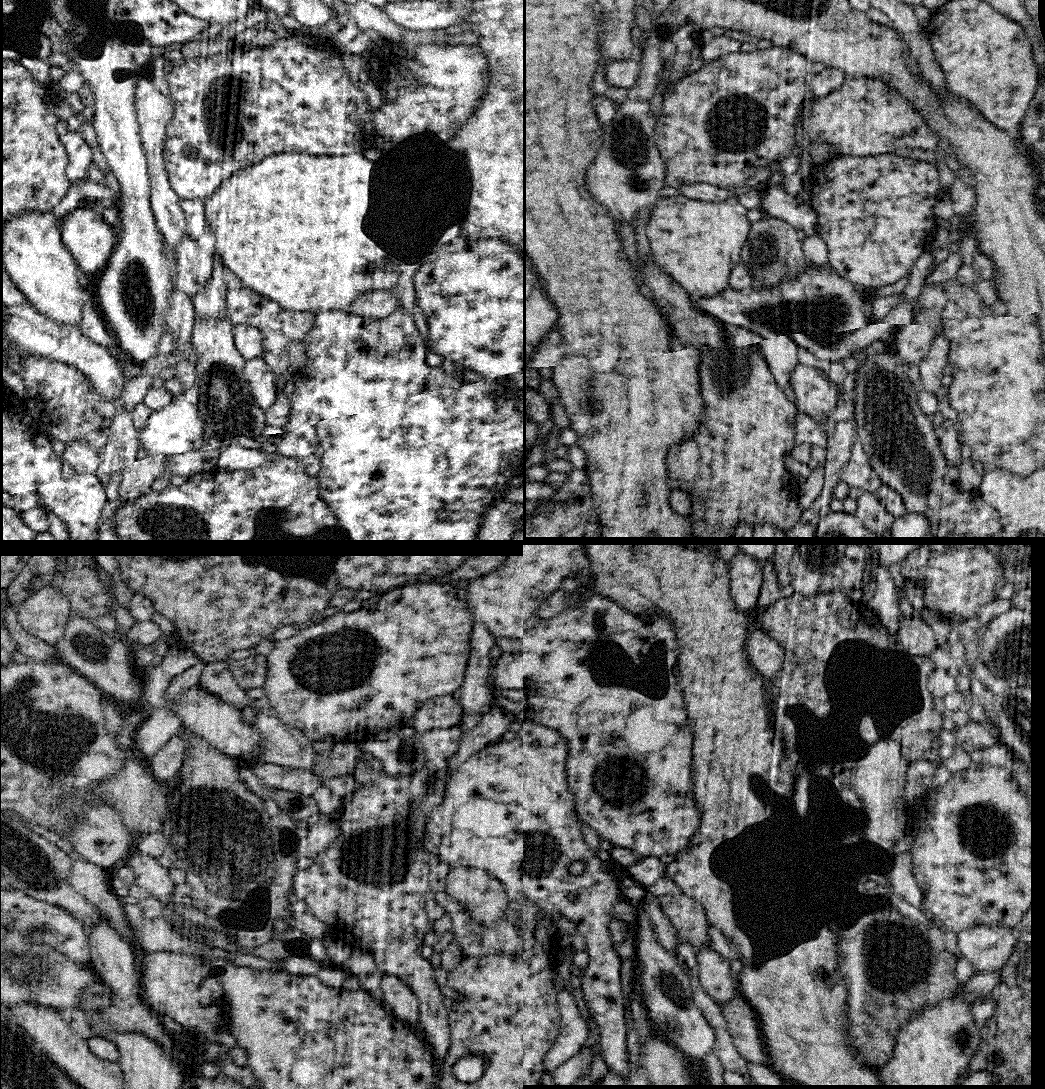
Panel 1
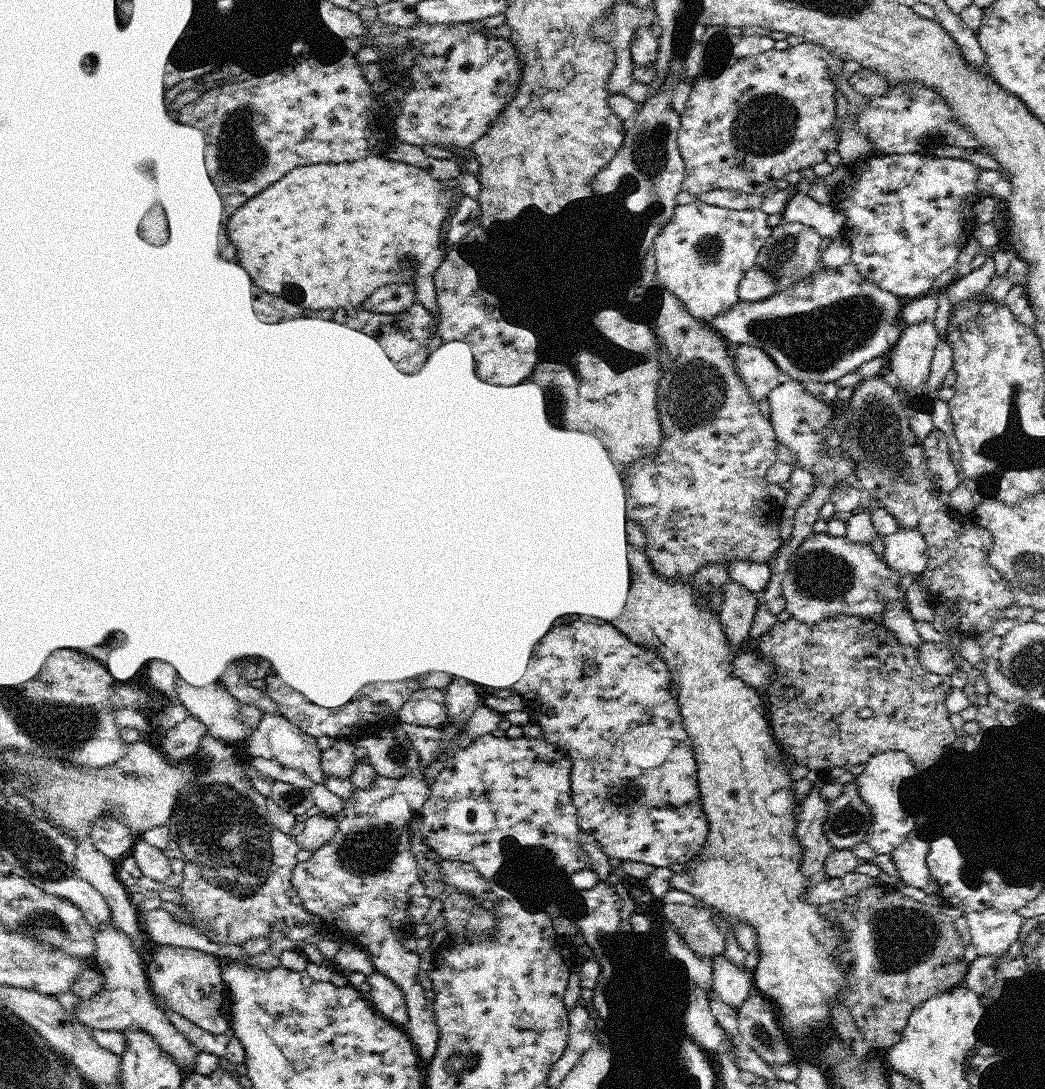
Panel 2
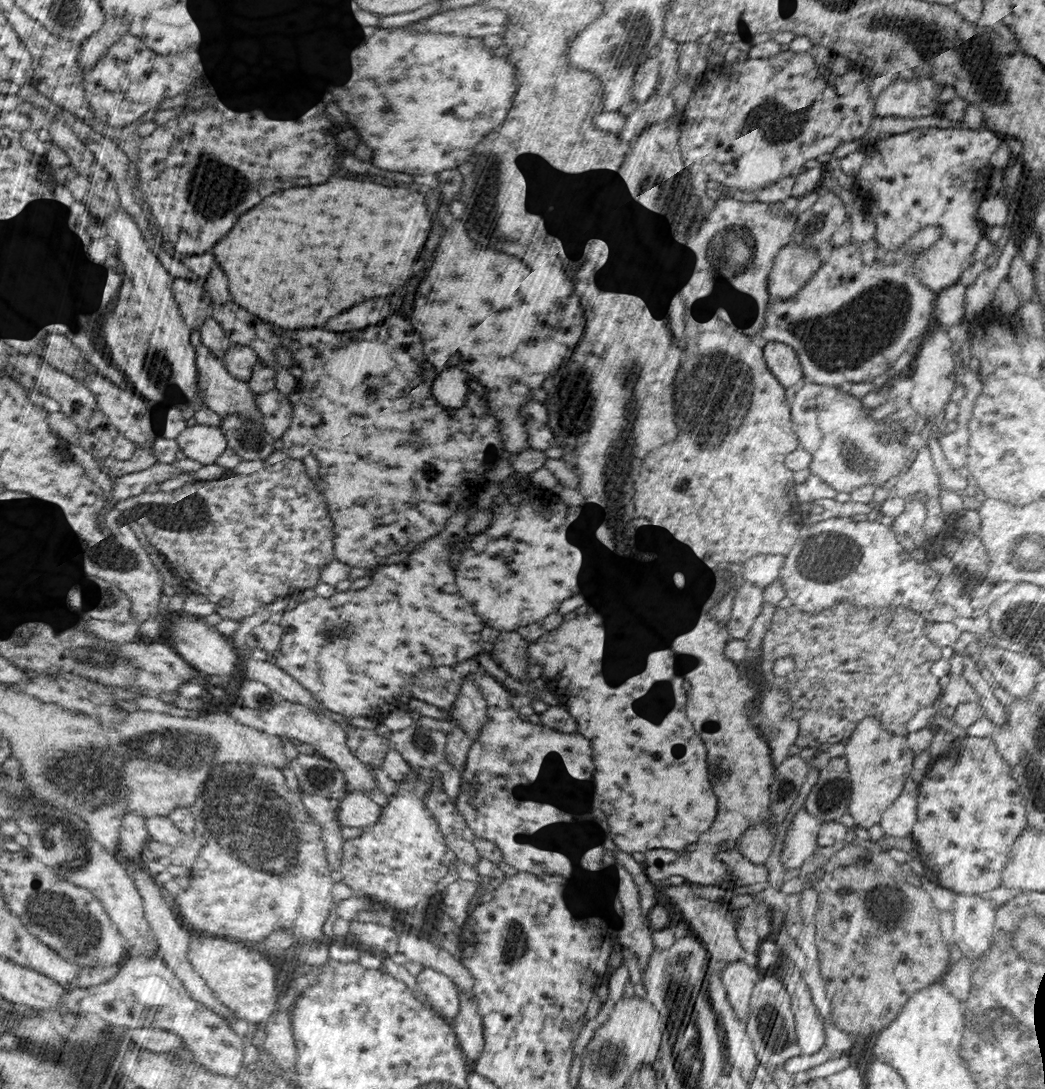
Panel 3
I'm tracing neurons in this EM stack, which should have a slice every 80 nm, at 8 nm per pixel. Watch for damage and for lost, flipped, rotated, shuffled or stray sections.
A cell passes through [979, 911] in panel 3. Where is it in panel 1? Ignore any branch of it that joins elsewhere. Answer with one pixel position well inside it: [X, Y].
[987, 951]

